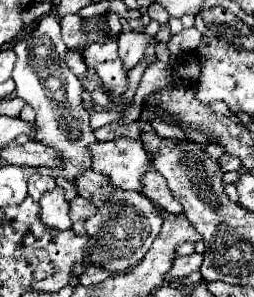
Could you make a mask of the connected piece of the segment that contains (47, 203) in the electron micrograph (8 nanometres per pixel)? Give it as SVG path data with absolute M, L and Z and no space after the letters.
M55 186L51 192L47 192L41 202L39 216L41 220L57 230L69 230L71 228L71 218L69 218L69 202L65 200L65 190Z

